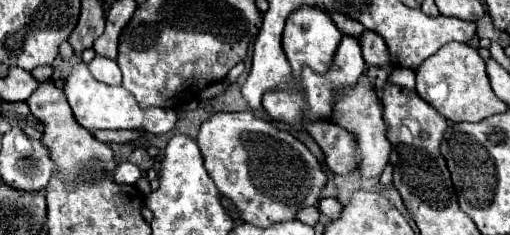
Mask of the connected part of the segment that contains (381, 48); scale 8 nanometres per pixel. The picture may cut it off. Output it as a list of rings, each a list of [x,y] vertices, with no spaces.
[[[366,31],[364,39],[360,39],[360,47],[362,47],[362,57],[369,67],[390,65],[388,47],[380,35]]]

